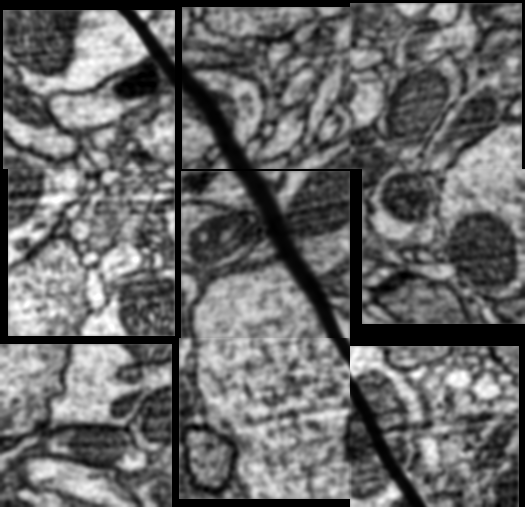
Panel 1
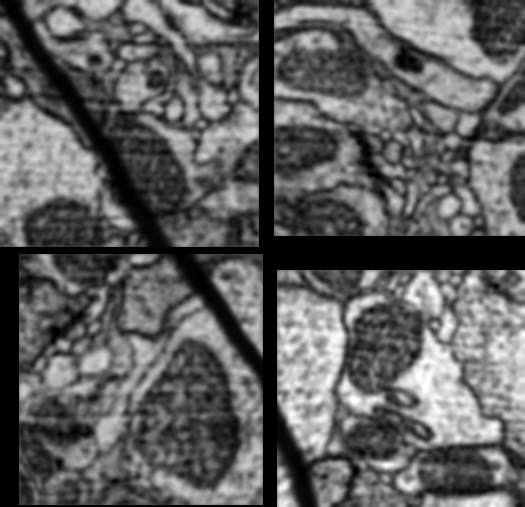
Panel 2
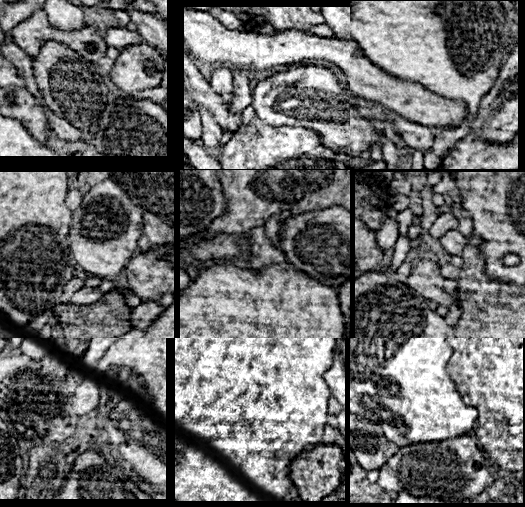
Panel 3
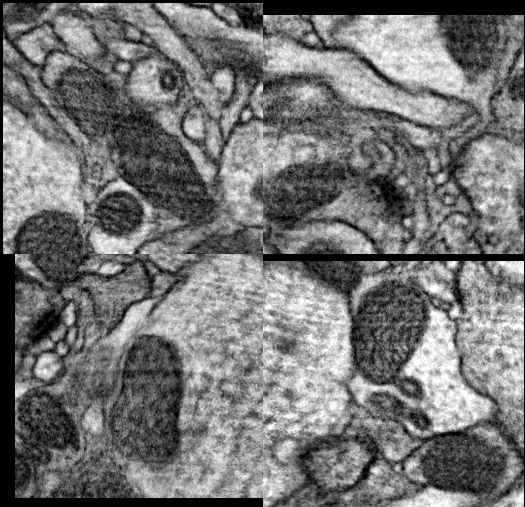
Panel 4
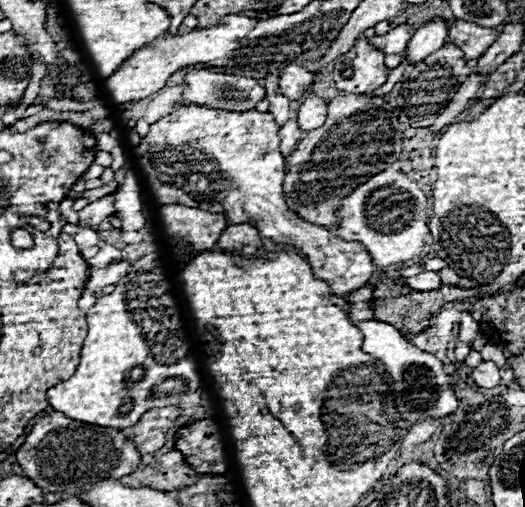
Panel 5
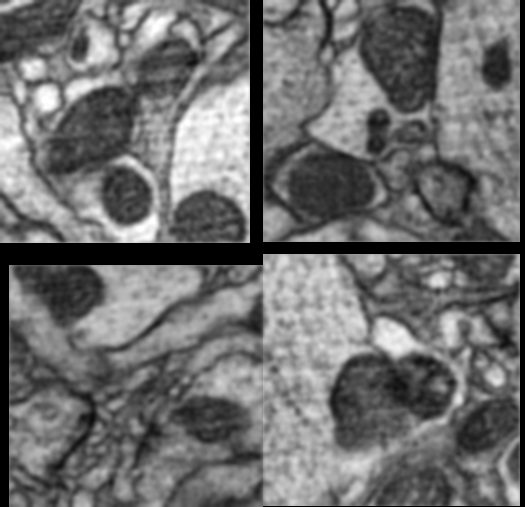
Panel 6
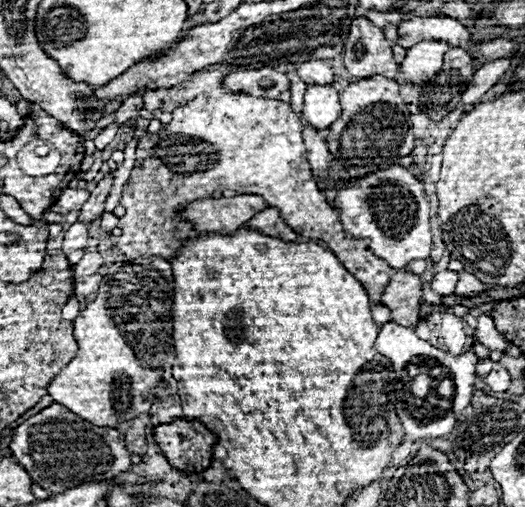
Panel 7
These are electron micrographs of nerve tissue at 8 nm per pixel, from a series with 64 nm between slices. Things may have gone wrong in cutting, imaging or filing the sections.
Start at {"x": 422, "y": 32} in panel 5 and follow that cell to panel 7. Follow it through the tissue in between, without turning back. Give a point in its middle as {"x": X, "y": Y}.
{"x": 426, "y": 59}

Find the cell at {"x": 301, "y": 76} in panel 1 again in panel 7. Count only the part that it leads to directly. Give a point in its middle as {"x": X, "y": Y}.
{"x": 314, "y": 73}

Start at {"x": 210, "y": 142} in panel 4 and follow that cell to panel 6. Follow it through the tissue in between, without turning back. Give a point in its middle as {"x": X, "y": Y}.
{"x": 31, "y": 124}

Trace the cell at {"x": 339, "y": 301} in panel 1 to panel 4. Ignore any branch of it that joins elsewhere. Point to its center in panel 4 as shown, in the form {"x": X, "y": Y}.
{"x": 160, "y": 281}

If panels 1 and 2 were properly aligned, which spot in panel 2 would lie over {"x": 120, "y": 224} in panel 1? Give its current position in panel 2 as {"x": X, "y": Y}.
{"x": 430, "y": 220}

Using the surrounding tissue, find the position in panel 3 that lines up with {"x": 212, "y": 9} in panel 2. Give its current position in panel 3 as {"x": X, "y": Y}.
{"x": 222, "y": 20}

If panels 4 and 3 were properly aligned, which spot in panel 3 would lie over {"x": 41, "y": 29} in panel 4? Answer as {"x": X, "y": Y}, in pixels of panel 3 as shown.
{"x": 36, "y": 17}

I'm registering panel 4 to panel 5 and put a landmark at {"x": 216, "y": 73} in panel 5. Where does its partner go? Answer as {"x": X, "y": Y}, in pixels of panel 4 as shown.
{"x": 286, "y": 91}

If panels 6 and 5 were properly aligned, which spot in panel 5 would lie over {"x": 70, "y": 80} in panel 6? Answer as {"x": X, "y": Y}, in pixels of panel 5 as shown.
{"x": 335, "y": 97}

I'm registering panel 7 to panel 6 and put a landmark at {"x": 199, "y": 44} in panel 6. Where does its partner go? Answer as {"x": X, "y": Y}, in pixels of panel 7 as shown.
{"x": 470, "y": 74}

